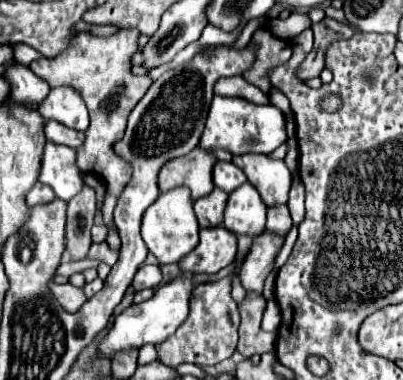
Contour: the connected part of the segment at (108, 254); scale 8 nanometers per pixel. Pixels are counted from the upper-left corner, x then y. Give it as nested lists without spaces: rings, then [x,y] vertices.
[[[99,243],[99,245],[91,245],[91,249],[89,249],[87,257],[89,257],[89,259],[103,261],[103,263],[107,263],[107,265],[112,267],[115,263],[117,263],[119,253],[117,253],[117,251],[111,251],[107,243]]]

